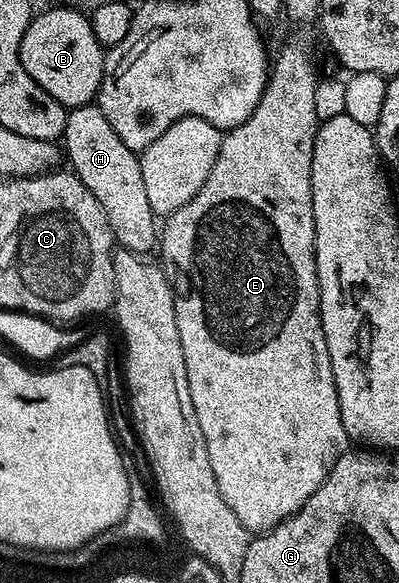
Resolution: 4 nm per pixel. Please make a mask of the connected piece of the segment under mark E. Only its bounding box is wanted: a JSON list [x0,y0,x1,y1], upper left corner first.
[157,30,349,532]

